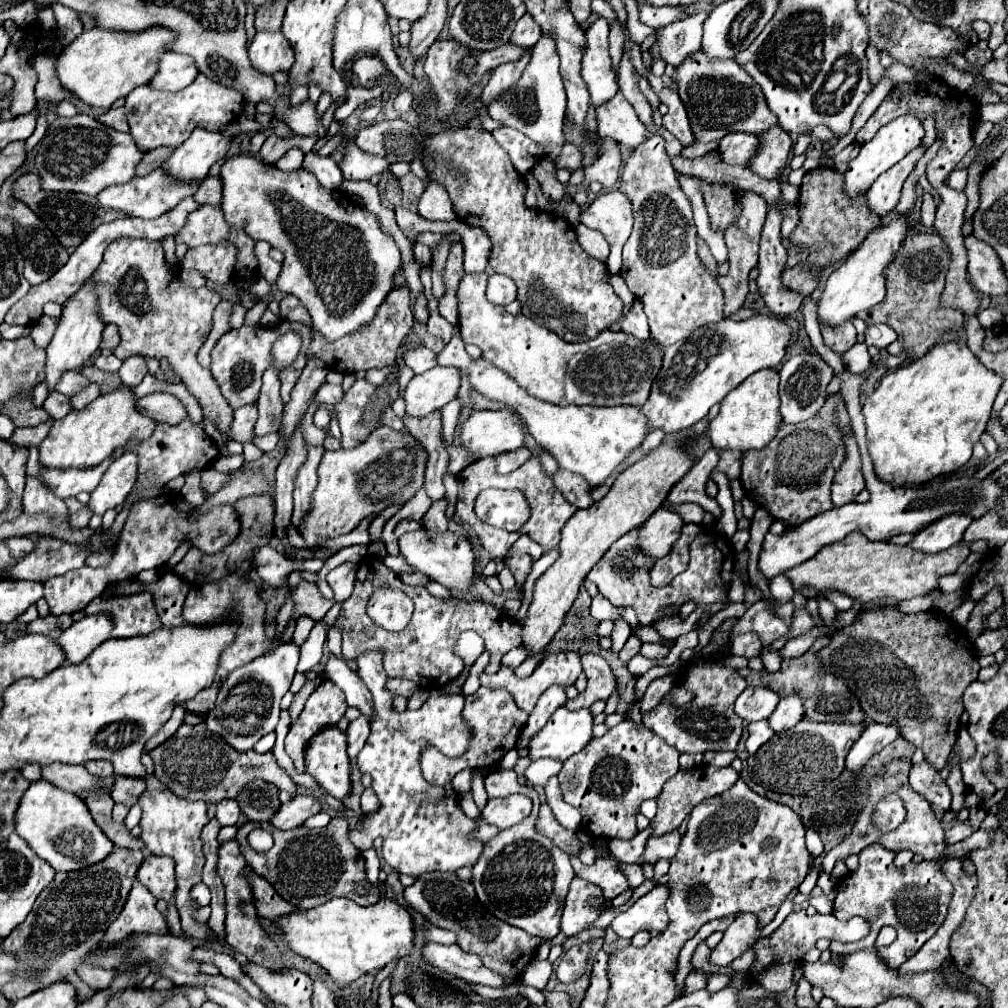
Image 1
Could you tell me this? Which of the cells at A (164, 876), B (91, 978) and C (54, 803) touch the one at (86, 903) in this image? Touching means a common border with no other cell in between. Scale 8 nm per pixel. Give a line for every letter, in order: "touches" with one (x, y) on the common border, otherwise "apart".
A: touches (140, 865)
B: touches (79, 976)
C: touches (88, 865)

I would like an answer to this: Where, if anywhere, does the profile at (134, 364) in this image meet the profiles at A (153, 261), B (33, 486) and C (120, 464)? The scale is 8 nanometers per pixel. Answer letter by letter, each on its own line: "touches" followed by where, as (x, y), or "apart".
A: touches (136, 354)
B: apart
C: apart

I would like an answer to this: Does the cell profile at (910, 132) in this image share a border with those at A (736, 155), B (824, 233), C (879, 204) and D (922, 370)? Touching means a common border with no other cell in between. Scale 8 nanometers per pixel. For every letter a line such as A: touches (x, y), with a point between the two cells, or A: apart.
A: apart
B: touches (846, 191)
C: touches (891, 167)
D: apart

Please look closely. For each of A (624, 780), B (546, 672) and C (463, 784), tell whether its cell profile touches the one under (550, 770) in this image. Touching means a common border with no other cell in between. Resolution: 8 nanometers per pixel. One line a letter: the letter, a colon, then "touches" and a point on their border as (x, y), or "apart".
A: touches (560, 769)
B: apart
C: apart

